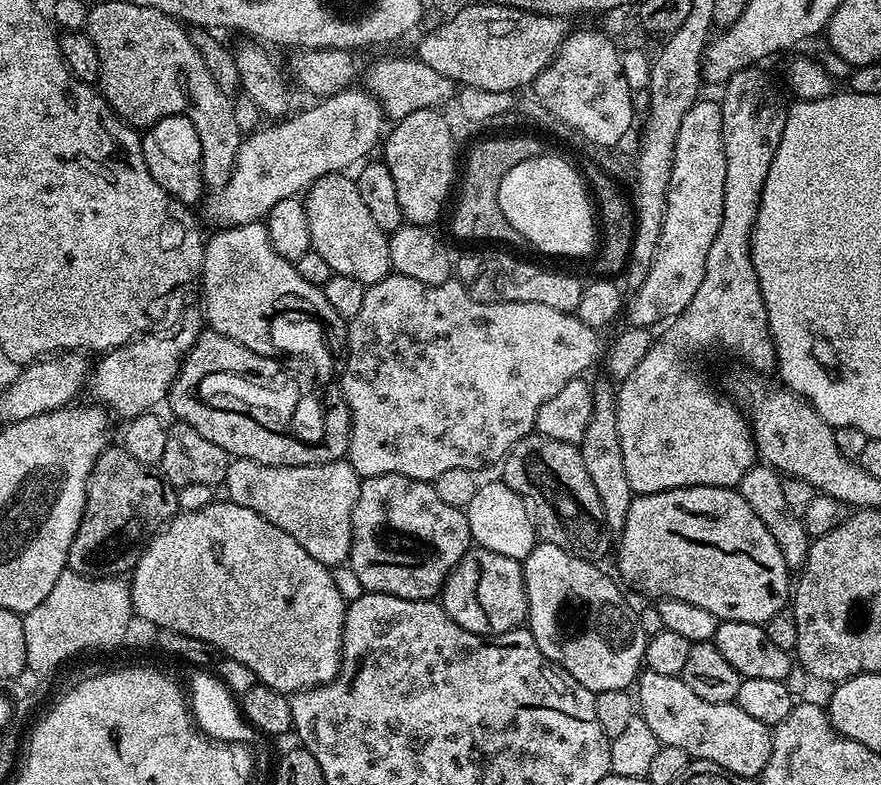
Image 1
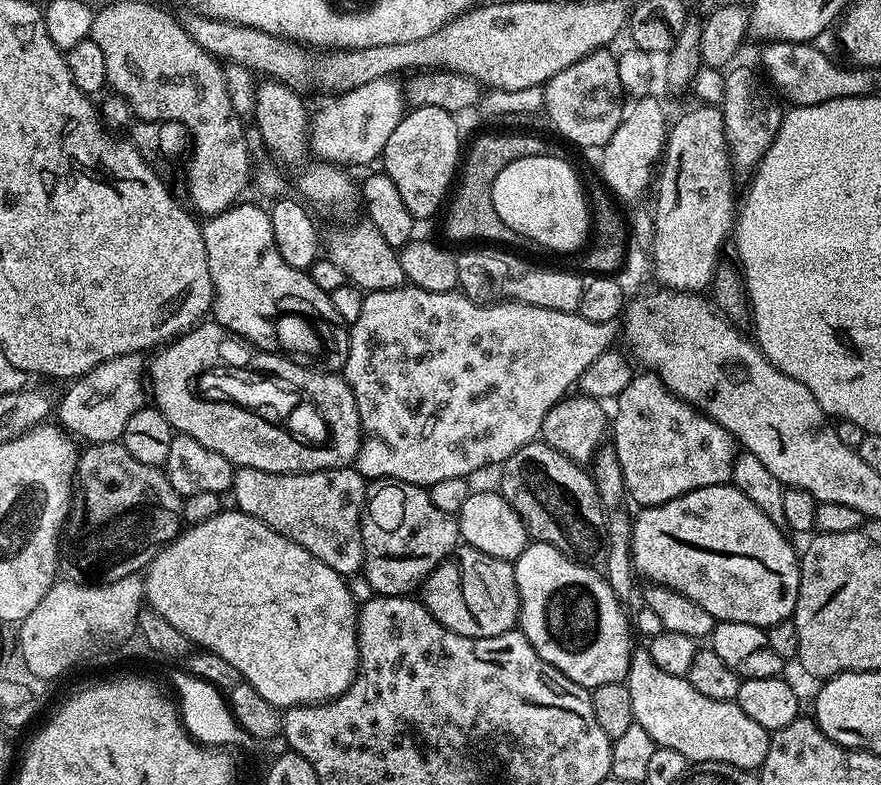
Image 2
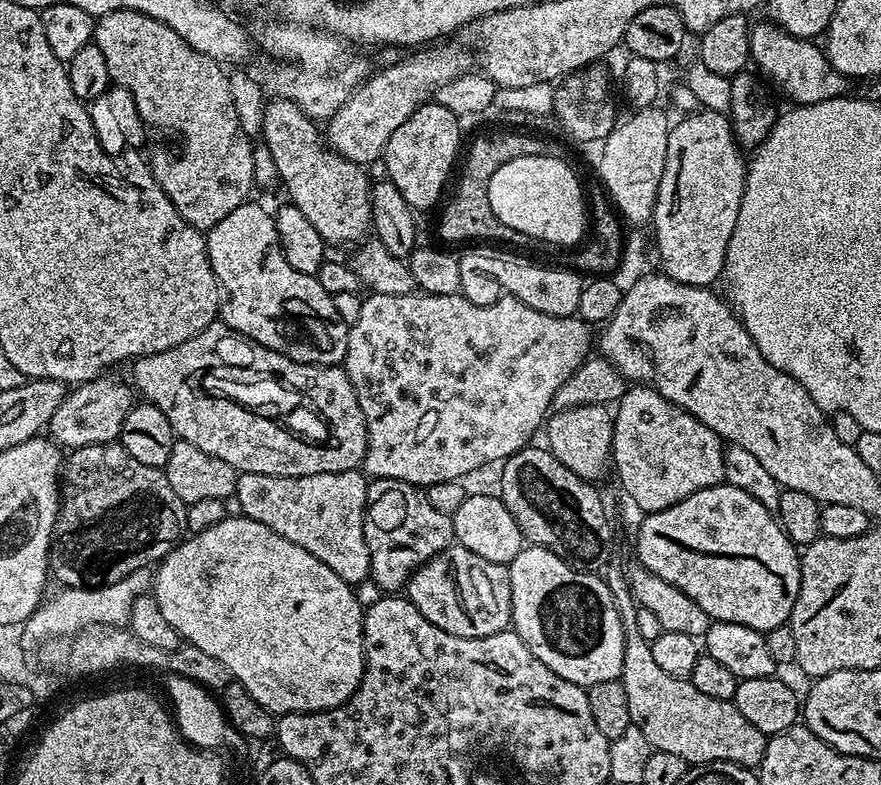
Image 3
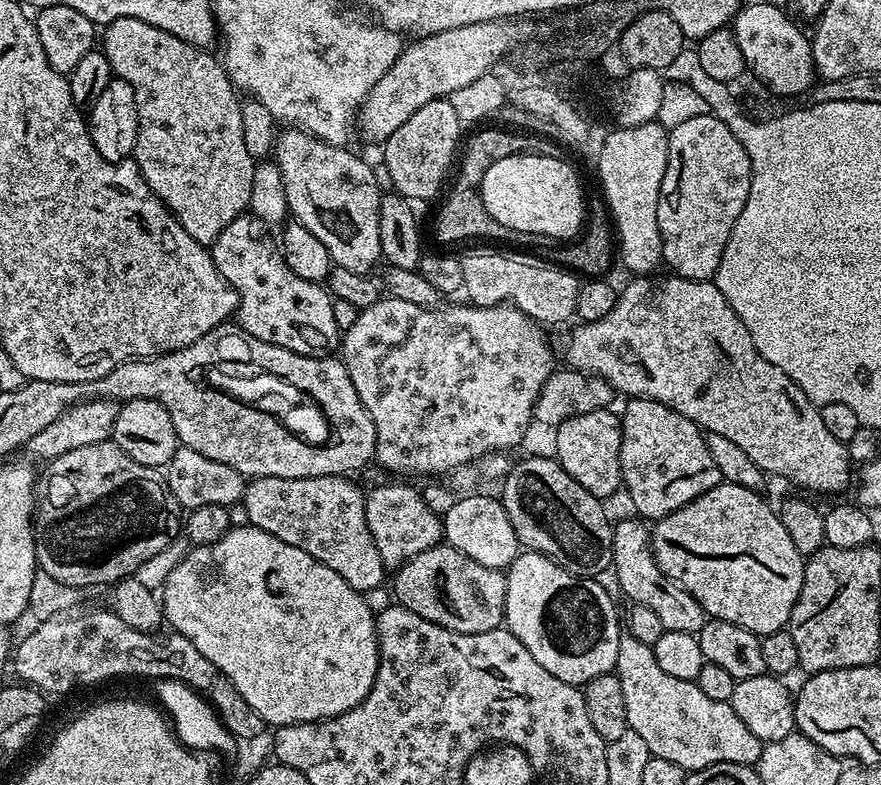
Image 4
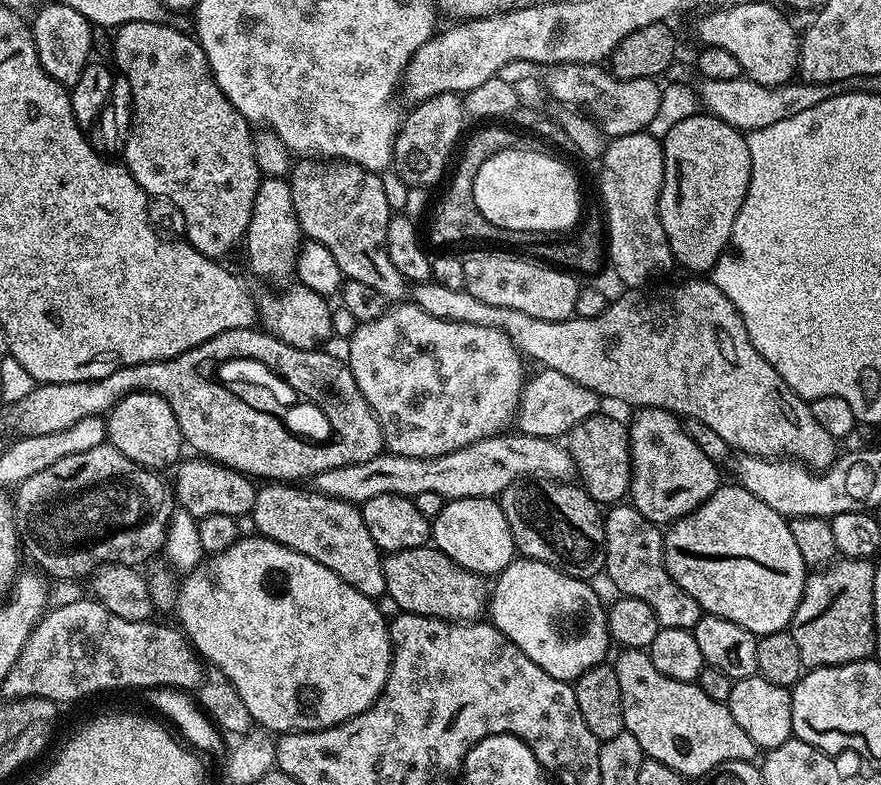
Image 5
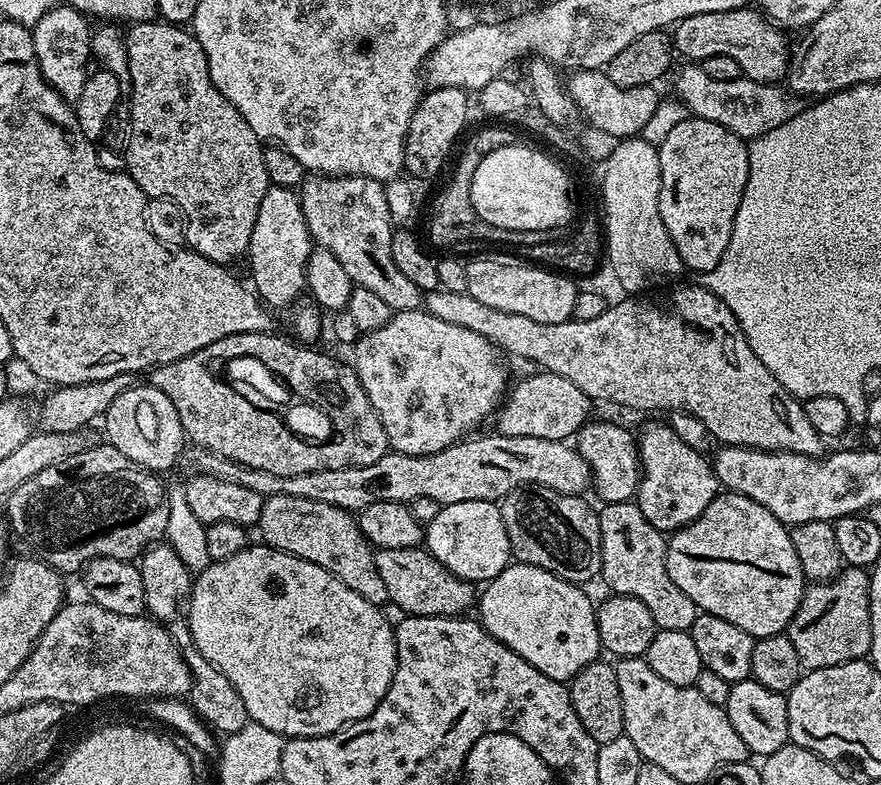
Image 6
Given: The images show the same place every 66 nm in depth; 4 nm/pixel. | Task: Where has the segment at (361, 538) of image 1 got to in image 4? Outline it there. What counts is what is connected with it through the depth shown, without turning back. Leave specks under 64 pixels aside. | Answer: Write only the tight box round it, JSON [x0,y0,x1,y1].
[364,484,444,570]

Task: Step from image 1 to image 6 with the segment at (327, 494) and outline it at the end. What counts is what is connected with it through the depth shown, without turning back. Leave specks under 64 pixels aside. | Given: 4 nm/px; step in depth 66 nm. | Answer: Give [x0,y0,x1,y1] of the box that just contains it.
[258,494,389,606]

